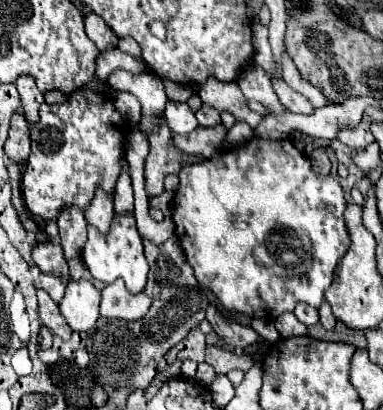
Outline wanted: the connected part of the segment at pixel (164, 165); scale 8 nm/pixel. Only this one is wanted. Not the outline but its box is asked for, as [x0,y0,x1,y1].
[145,123,202,195]

